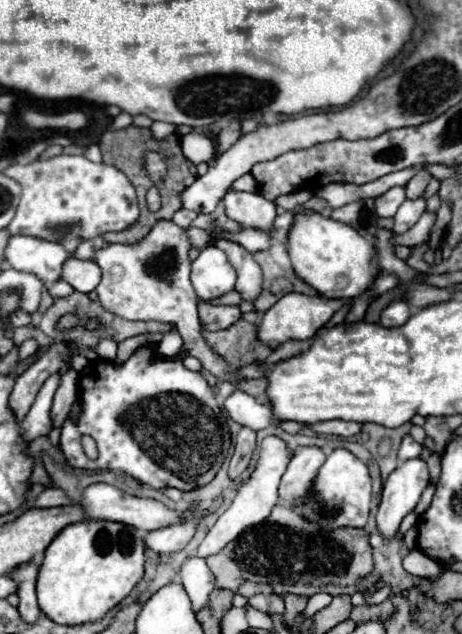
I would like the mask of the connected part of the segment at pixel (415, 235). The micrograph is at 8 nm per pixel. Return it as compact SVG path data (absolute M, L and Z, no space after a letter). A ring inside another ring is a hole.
M423 213L421 219L417 221L417 225L411 227L407 233L393 237L393 243L397 243L397 245L401 243L401 245L407 245L407 247L415 247L415 245L425 243L427 237L429 237L429 231L433 227L433 221L435 221L435 215Z

